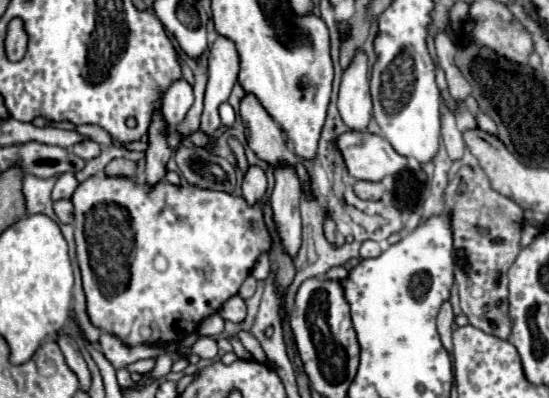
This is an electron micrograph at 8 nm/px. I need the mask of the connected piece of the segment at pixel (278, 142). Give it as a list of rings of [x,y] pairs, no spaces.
[[[246,95],[240,103],[240,117],[242,117],[242,123],[244,123],[244,131],[246,131],[246,139],[248,139],[248,147],[256,153],[256,157],[272,167],[294,167],[294,171],[298,173],[298,179],[300,179],[300,185],[302,185],[302,191],[306,193],[306,199],[312,201],[314,199],[314,193],[312,193],[312,187],[310,187],[310,175],[302,163],[300,157],[294,155],[294,151],[288,147],[286,139],[284,139],[284,133],[280,131],[280,127],[274,123],[274,119],[264,111],[264,107],[260,107],[258,99],[254,95]]]

